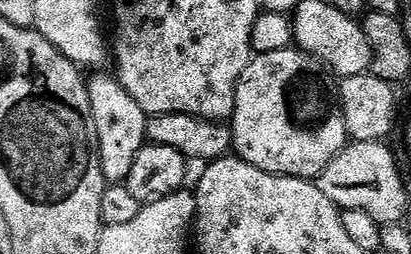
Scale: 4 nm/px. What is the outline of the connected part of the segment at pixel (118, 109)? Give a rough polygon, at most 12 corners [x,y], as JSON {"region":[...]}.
{"region":[[114,76],[87,81],[103,177],[126,182],[148,114]]}

